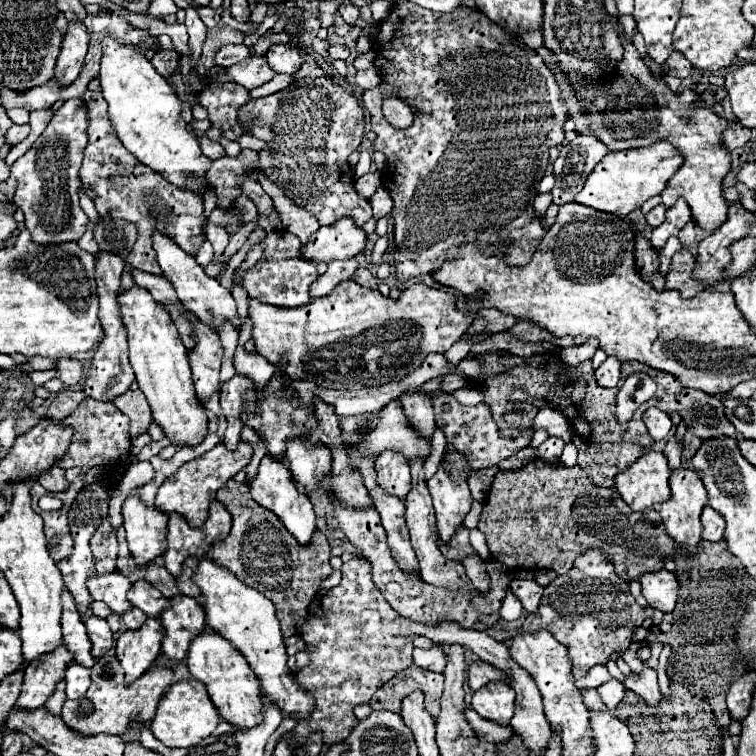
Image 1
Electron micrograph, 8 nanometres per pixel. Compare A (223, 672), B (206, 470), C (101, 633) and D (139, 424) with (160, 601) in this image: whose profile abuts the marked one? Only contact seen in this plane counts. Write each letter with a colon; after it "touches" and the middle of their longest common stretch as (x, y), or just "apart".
A: apart
B: apart
C: apart
D: apart

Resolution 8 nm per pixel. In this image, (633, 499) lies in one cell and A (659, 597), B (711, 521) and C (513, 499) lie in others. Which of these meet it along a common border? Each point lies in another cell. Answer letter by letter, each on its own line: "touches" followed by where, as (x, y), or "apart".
A: apart
B: apart
C: touches (629, 505)

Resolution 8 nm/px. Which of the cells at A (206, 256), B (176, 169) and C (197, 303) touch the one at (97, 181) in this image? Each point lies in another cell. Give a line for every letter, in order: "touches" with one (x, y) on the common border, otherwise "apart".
A: touches (199, 247)
B: touches (134, 155)
C: touches (172, 241)

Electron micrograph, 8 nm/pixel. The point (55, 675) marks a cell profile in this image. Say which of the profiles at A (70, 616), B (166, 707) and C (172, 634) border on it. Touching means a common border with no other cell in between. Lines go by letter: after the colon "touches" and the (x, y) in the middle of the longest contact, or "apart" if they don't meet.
A: touches (69, 651)
B: apart
C: apart

